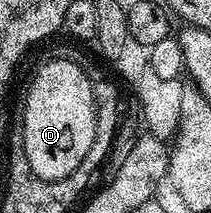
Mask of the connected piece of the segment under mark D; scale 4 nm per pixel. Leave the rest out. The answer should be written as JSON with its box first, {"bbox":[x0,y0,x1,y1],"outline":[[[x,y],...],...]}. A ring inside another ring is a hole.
{"bbox":[24,57,96,181],"outline":[[[60,57],[57,61],[48,61],[32,77],[28,85],[28,94],[24,97],[24,146],[26,147],[26,159],[30,163],[30,171],[47,181],[66,179],[82,159],[86,159],[86,151],[96,138],[96,96],[92,90],[93,78],[84,74],[80,65]]]}

